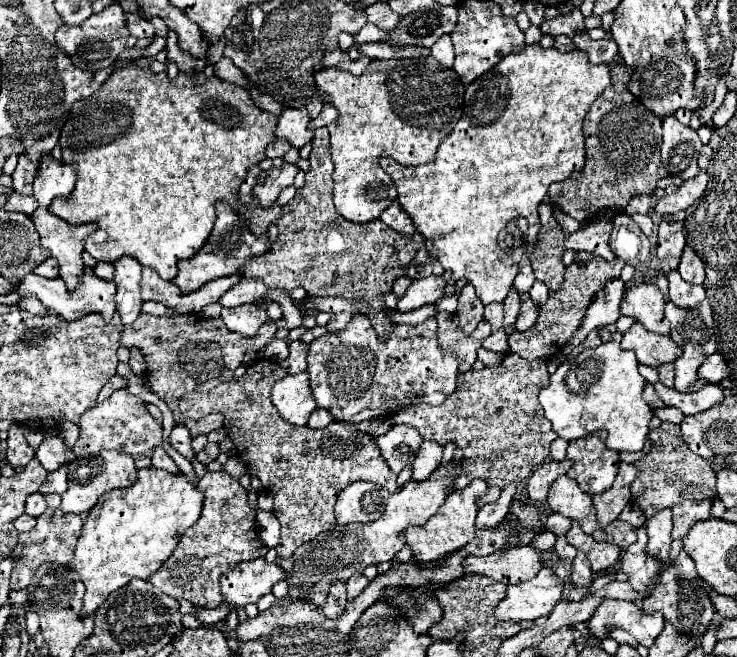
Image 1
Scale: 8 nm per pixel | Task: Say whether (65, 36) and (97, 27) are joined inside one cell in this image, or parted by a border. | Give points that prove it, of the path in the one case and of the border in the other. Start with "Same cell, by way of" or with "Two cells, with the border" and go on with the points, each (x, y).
Same cell, by way of (86, 36)

